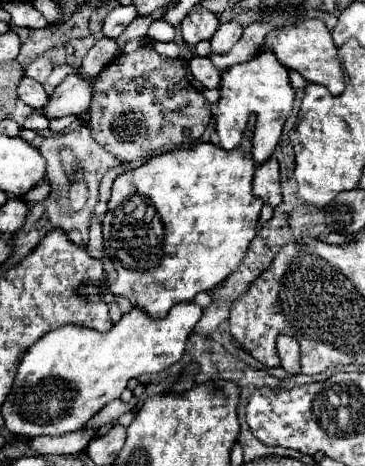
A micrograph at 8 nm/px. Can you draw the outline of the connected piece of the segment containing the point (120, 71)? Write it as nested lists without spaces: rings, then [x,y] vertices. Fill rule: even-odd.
[[[138,49],[118,55],[102,69],[94,83],[90,133],[98,145],[120,163],[146,161],[164,145],[192,145],[200,139],[212,117],[212,105],[184,77],[180,59],[159,55],[154,49]],[[150,57],[158,57],[150,59]],[[128,71],[134,75],[130,77]]]

